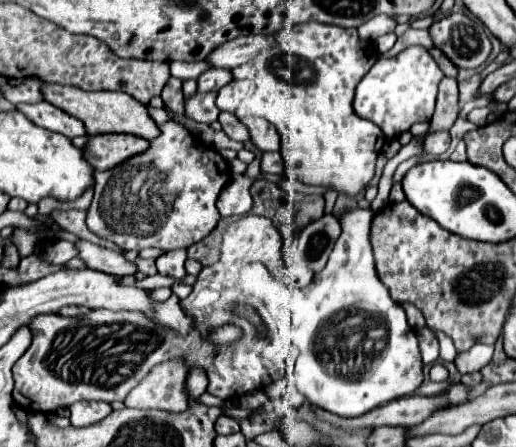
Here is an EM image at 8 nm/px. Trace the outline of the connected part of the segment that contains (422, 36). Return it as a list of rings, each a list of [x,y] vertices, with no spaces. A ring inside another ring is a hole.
[[[409,28],[403,36],[397,38],[395,46],[393,46],[389,52],[385,52],[381,58],[393,58],[393,56],[397,56],[401,50],[405,50],[407,46],[413,46],[413,44],[423,44],[425,48],[433,48],[433,38],[431,38],[429,30],[415,30],[415,28]]]

